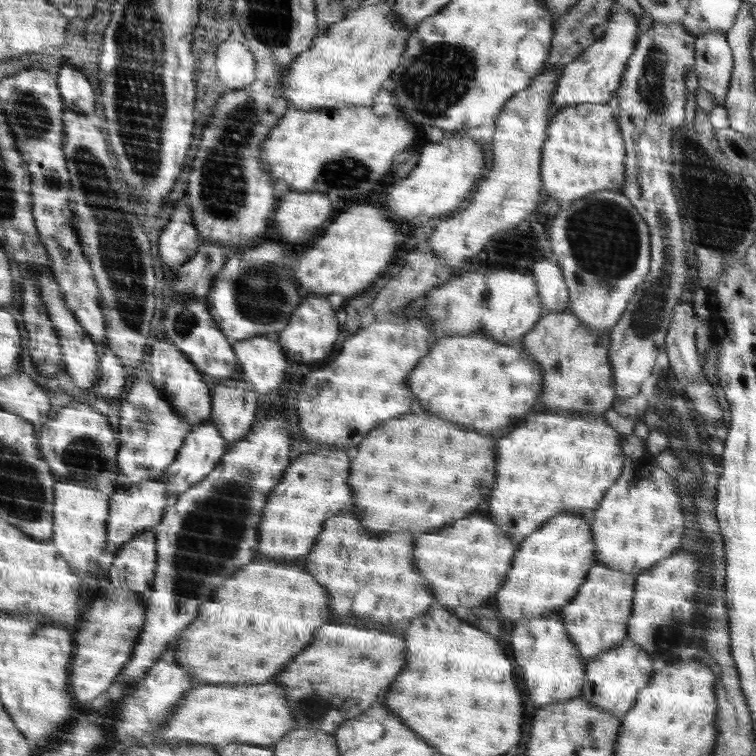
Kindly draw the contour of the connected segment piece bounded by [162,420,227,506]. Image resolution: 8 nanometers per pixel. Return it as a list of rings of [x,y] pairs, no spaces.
[[[210,420],[205,421],[201,426],[194,426],[188,435],[185,436],[185,444],[178,451],[177,458],[164,472],[163,480],[165,488],[168,489],[168,506],[172,506],[180,497],[182,492],[189,490],[193,484],[198,484],[202,479],[206,478],[220,463],[220,456],[226,452],[225,437],[218,432],[218,429]]]

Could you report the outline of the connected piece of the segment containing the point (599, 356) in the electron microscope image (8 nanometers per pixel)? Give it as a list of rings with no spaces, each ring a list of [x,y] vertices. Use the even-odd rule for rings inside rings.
[[[571,307],[560,313],[543,314],[520,346],[523,352],[536,358],[541,366],[543,387],[539,400],[542,401],[542,410],[584,416],[604,415],[606,410],[610,410],[616,399],[609,358],[610,346],[612,337],[609,333],[586,328]]]

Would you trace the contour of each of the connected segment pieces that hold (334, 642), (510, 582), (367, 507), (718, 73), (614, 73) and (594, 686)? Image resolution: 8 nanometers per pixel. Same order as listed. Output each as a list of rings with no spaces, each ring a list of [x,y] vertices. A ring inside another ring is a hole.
[[[354,617],[333,620],[321,626],[313,642],[282,667],[272,681],[285,688],[297,727],[334,733],[393,686],[406,664],[406,653],[405,637],[394,632],[393,626]]]
[[[561,512],[522,541],[509,578],[502,583],[492,606],[502,619],[512,624],[520,619],[542,619],[564,608],[577,595],[596,563],[597,546],[593,542],[589,516]]]
[[[413,410],[406,415],[386,420],[381,423],[381,426],[372,430],[356,449],[356,456],[351,458],[351,465],[349,468],[349,485],[353,492],[354,507],[350,512],[357,516],[357,520],[367,532],[375,534],[390,534],[392,532],[412,532],[414,534],[430,533],[432,530],[442,530],[448,528],[452,522],[457,522],[466,518],[471,514],[482,501],[486,501],[490,494],[492,494],[493,484],[496,483],[497,476],[497,441],[493,434],[484,435],[473,430],[473,428],[463,428],[459,424],[448,422],[437,414],[429,414],[429,412],[419,412]]]
[[[707,32],[698,37],[694,70],[698,85],[712,94],[722,107],[733,75],[733,51],[723,32]]]
[[[615,4],[605,23],[602,37],[596,38],[595,43],[588,47],[574,63],[562,69],[558,88],[554,94],[554,104],[549,110],[549,120],[552,120],[554,115],[565,107],[585,103],[607,104],[613,96],[612,93],[621,87],[622,76],[629,58],[633,55],[634,47],[637,46],[639,36],[638,19],[634,13]]]
[[[627,638],[611,650],[590,660],[585,666],[585,671],[582,697],[599,710],[622,717],[636,704],[641,690],[648,686],[655,674],[652,656]]]

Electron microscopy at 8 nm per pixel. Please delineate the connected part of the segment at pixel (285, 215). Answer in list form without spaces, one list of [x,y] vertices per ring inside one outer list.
[[[289,192],[274,214],[278,234],[292,244],[316,240],[334,214],[327,193]]]

